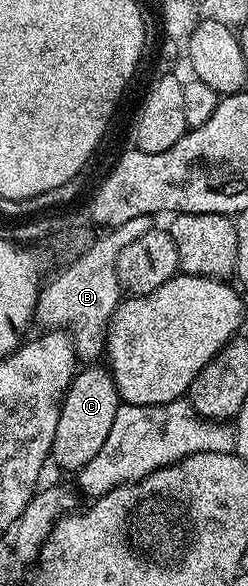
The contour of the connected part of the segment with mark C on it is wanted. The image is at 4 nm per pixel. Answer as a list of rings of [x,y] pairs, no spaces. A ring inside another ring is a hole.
[[[92,364],[73,374],[73,382],[61,400],[59,427],[55,427],[55,439],[51,454],[52,464],[61,469],[81,470],[90,463],[110,434],[116,412],[123,404],[113,382],[113,374],[100,364]]]

